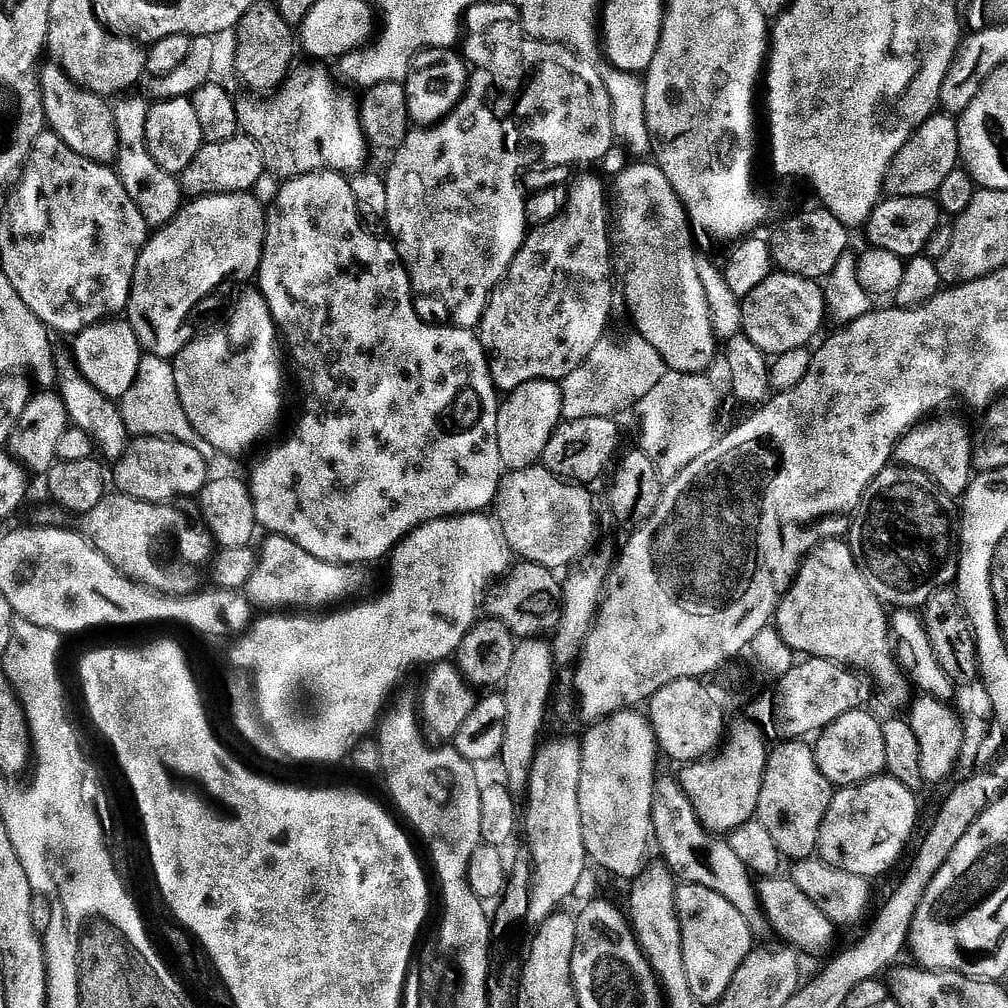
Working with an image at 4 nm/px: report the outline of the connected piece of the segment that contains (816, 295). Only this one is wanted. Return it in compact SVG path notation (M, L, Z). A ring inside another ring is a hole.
M777 271L743 297L743 335L769 358L784 358L788 351L808 348L826 321L824 289L815 280Z

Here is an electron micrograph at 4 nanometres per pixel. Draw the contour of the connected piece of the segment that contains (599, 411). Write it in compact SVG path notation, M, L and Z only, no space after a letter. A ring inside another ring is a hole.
M633 333L628 340L628 350L620 346L615 354L615 349L609 346L589 366L579 369L563 381L560 385L563 396L562 417L568 422L584 424L602 417L614 418L630 409L633 411L654 390L665 370L660 353L654 350L654 346L650 346L640 333Z

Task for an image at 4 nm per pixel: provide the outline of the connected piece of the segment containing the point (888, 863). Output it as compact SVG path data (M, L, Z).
M889 774L877 776L865 784L844 786L835 793L832 805L824 818L823 828L819 830L818 852L828 864L836 865L850 874L874 878L884 876L900 860L912 831L916 828L916 815L920 812L920 804L916 801L917 793L907 785Z

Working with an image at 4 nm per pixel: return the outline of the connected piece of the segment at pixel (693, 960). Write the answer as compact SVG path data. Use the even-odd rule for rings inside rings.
M687 882L677 887L676 913L684 938L686 970L693 989L713 1002L723 1000L731 993L738 970L754 950L749 917L722 893Z

